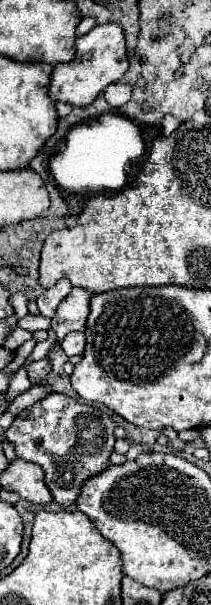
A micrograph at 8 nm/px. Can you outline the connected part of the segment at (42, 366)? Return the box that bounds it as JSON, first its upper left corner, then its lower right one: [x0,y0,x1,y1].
[26,358,52,380]

